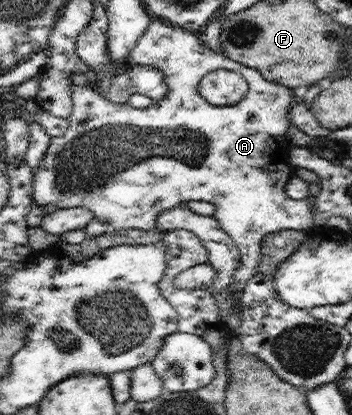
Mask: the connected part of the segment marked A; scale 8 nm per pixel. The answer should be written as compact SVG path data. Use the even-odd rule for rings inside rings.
M154 17L150 21L150 24L146 27L145 33L139 38L137 45L130 51L127 57L132 65L140 64L143 66L151 66L163 71L167 71L167 86L169 91L167 93L167 99L163 99L161 103L153 102L146 109L139 111L137 108L129 106L127 104L115 104L109 101L104 95L97 92L93 86L79 86L71 83L71 99L73 101L73 108L71 116L69 116L68 129L63 136L58 139L53 138L49 143L49 148L42 159L41 165L38 169L33 169L34 180L32 181L32 199L41 207L45 209L47 213L51 214L55 211L61 211L63 209L75 209L81 207L91 211L93 219L100 219L106 221L111 231L117 230L129 230L131 228L140 230L150 230L157 220L157 216L165 210L171 210L179 206L179 204L185 204L189 201L203 201L213 204L217 209L217 213L212 217L219 222L219 227L229 234L229 237L235 242L235 245L240 249L240 265L235 270L234 283L222 291L215 290L213 292L214 298L217 300L219 306L219 315L221 321L225 322L230 316L233 308L239 306L240 293L245 287L246 281L254 277L259 273L258 263L262 259L262 239L265 235L271 232L279 230L306 230L311 232L314 230L314 215L313 207L309 200L294 201L291 197L287 196L285 192L285 185L295 174L295 167L290 165L290 159L288 153L292 149L293 145L290 144L287 138L287 130L290 127L291 120L289 120L289 108L291 108L291 100L295 96L293 88L285 87L282 84L272 83L270 80L264 79L263 75L255 69L249 69L241 63L235 63L231 61L221 51L214 52L211 48L208 48L203 42L202 38L195 36L194 32L187 31L182 27L175 24L169 24L166 20ZM216 69L228 69L229 71L237 71L241 73L241 76L248 82L247 95L242 104L229 107L217 107L207 103L203 97L199 94L199 83L205 75L210 72L216 71Z

